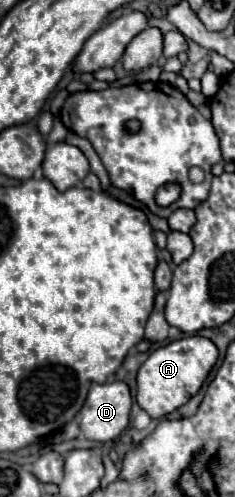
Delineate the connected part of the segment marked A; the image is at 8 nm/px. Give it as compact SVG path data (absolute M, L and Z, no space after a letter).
M187 336L157 348L137 372L137 404L151 418L165 418L199 392L219 358L217 346L203 336Z

